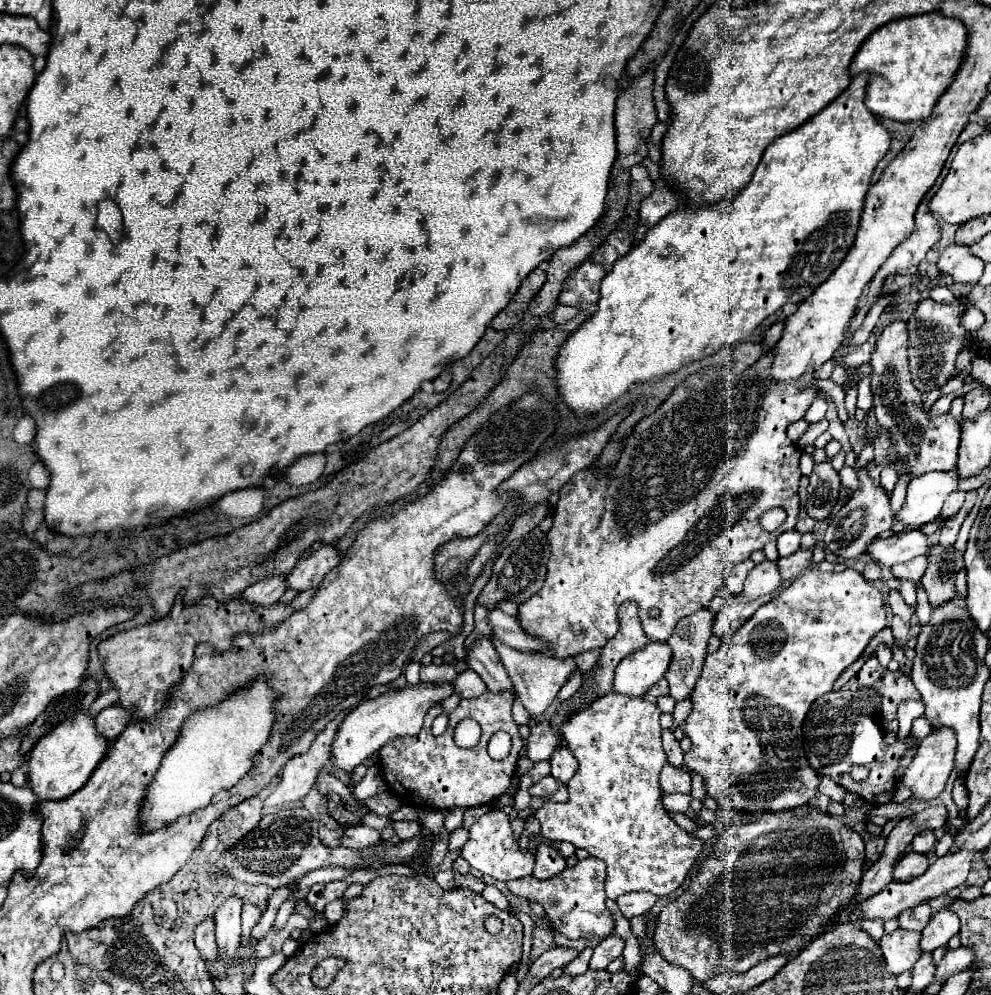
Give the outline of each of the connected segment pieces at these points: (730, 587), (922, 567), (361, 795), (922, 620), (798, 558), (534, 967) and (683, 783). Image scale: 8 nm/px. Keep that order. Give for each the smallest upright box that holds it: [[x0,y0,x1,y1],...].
[[723,560,755,594],[891,556,927,582],[351,768,387,800],[917,584,931,626],[777,550,811,582],[525,948,577,978],[659,764,691,794]]

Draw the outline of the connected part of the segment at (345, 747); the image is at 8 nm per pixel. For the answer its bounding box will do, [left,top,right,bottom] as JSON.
[331,684,453,774]

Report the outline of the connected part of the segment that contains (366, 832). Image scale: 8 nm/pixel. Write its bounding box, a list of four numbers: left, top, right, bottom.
[339,824,381,850]

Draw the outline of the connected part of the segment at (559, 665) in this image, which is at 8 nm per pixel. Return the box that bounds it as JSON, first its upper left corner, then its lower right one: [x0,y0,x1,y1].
[491,638,579,718]

